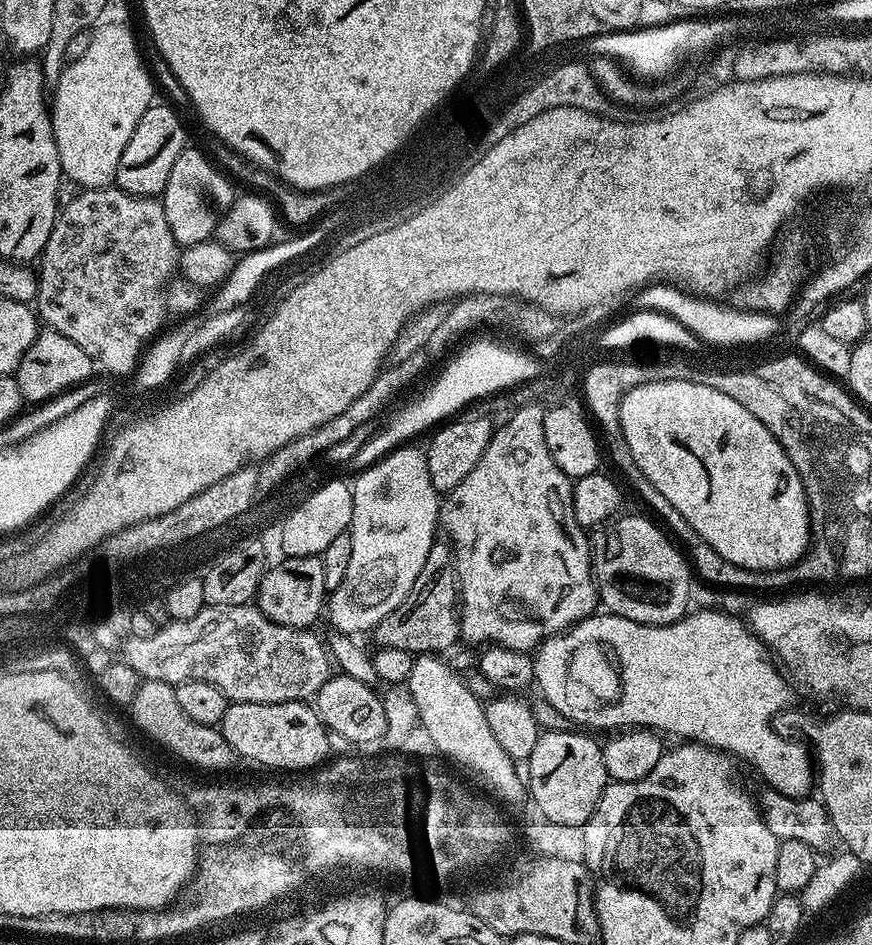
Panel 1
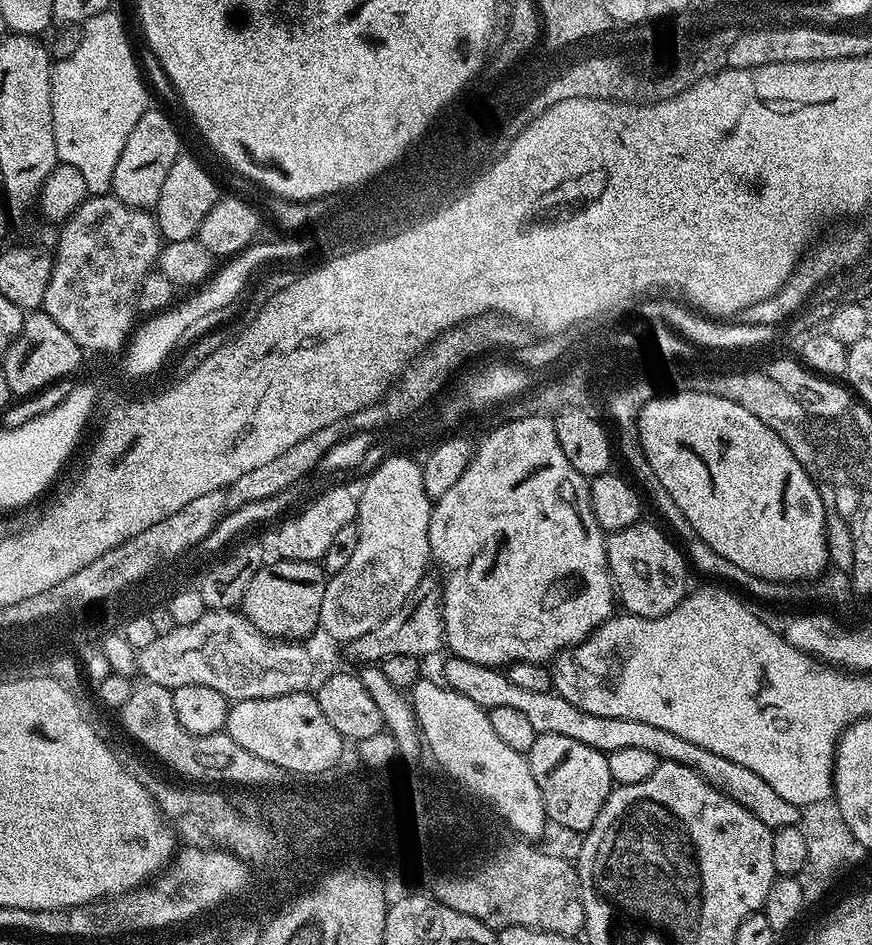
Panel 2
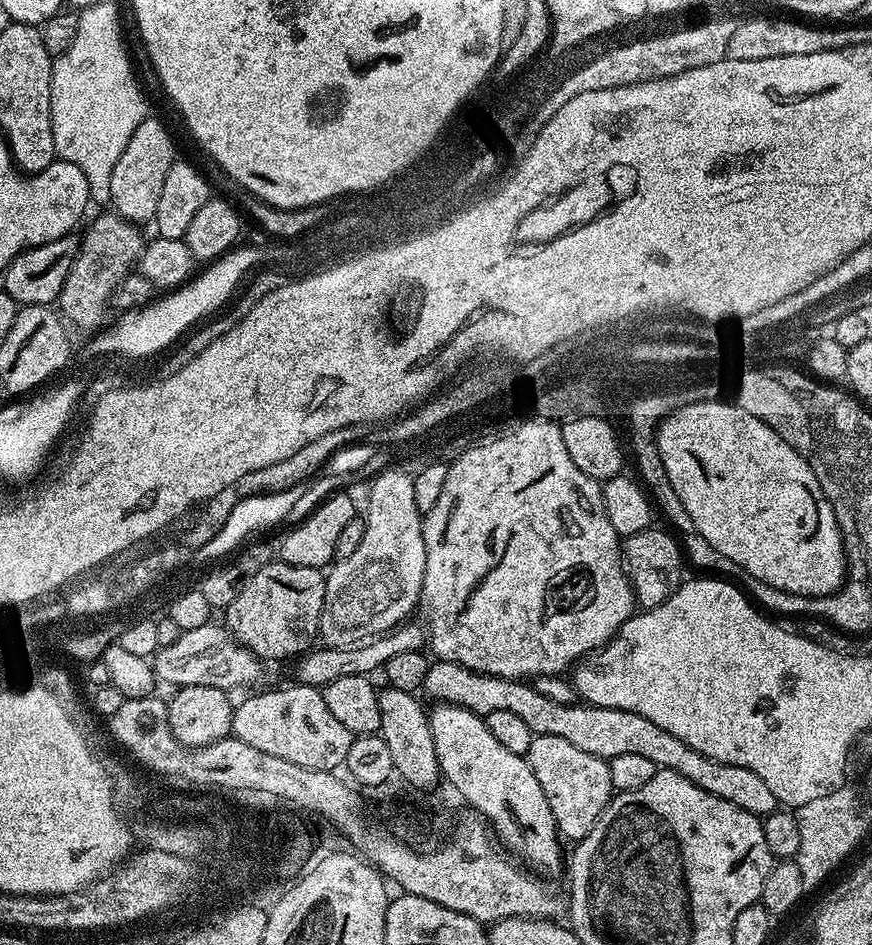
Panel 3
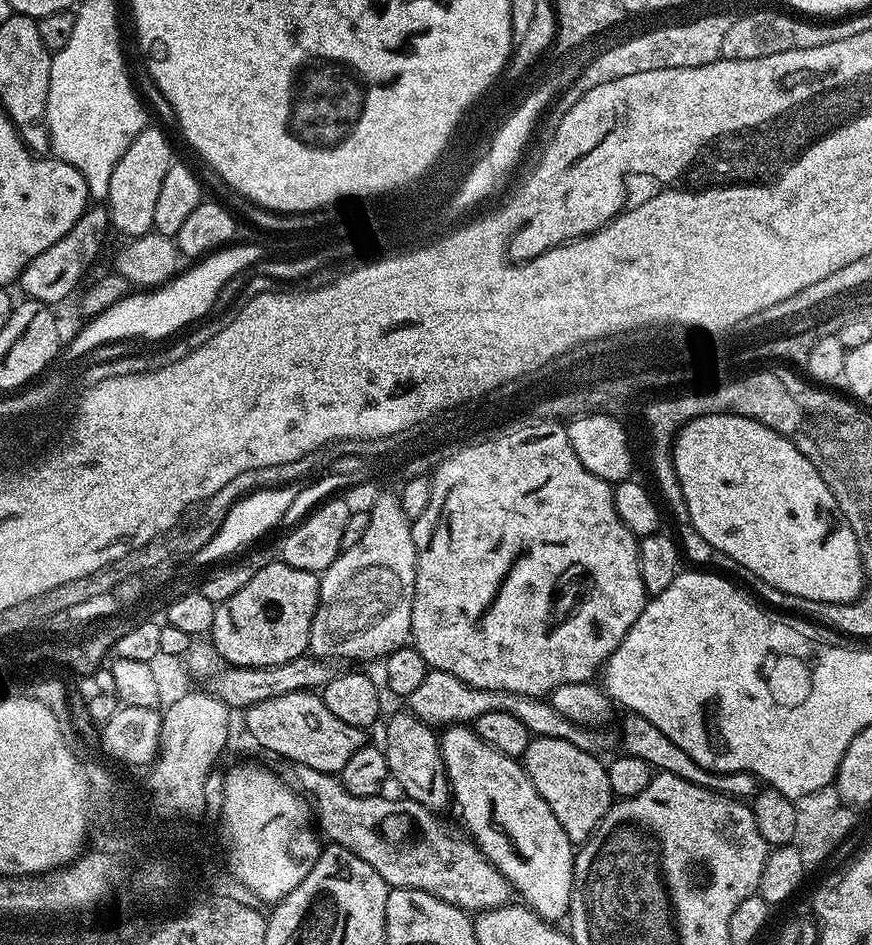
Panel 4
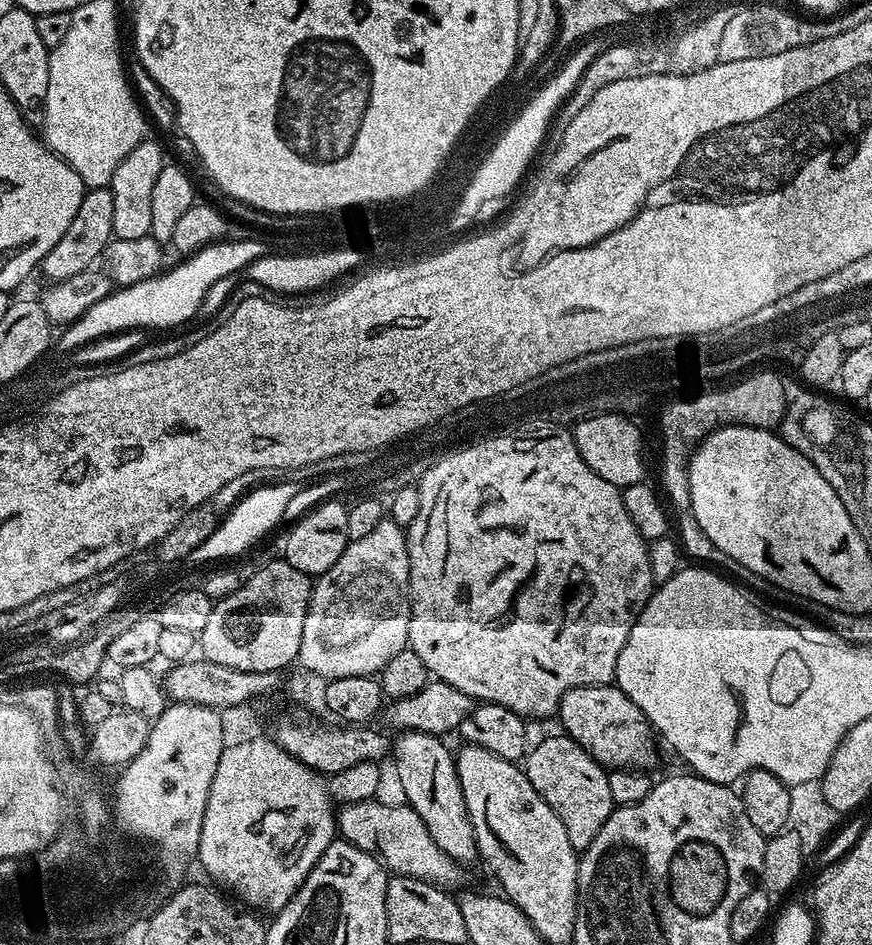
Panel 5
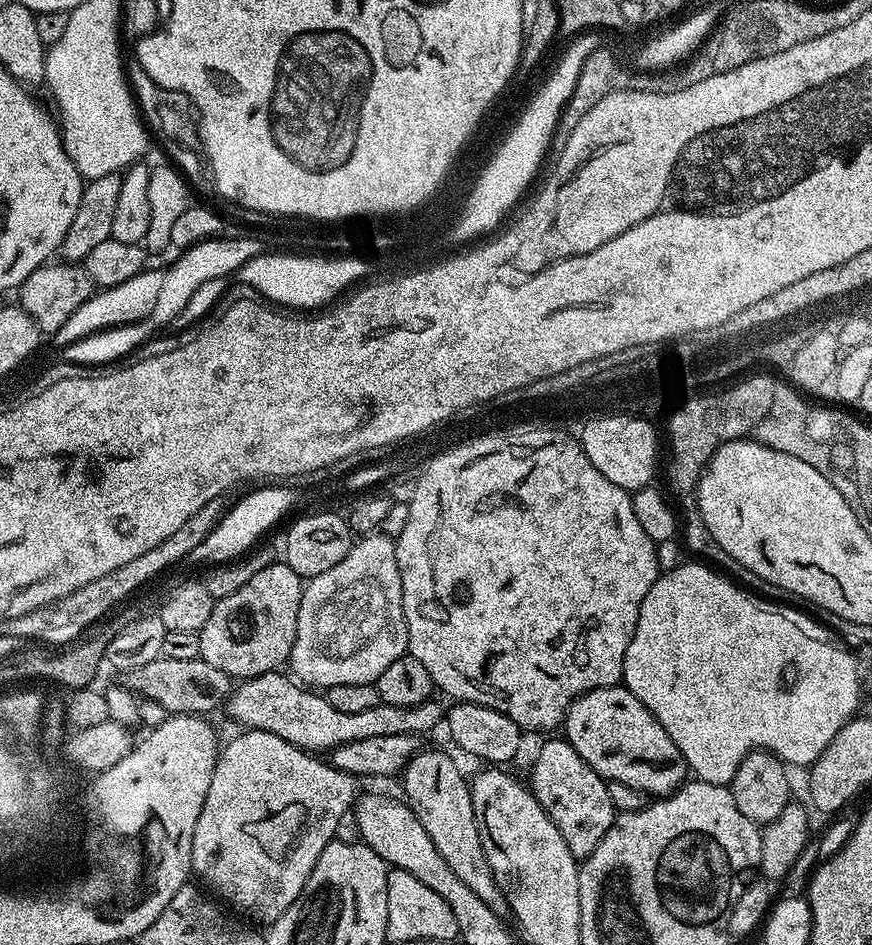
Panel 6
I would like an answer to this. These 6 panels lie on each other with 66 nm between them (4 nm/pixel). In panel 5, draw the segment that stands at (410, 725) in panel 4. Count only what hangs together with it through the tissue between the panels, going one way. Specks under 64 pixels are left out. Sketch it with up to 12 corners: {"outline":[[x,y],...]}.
{"outline":[[395,737],[403,799],[459,864],[479,857],[455,755],[441,737]]}

